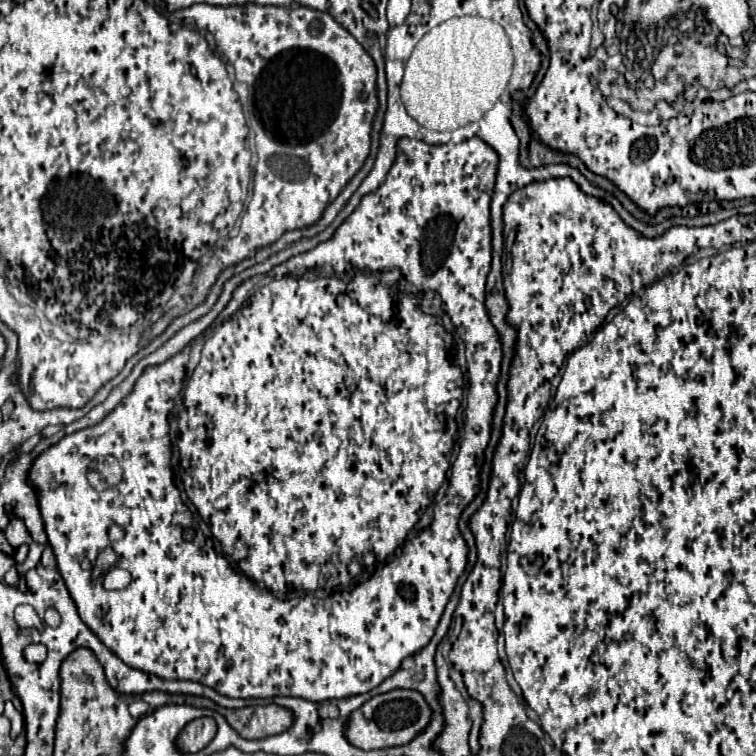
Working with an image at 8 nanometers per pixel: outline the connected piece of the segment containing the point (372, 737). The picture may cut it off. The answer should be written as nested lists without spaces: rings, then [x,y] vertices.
[[[390,690],[386,694],[374,696],[372,700],[356,708],[344,726],[344,736],[352,746],[362,750],[400,746],[408,744],[416,734],[420,734],[426,728],[428,720],[430,708],[416,690]]]

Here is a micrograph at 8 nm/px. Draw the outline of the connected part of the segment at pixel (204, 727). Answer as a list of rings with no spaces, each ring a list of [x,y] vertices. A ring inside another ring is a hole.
[[[198,718],[182,730],[178,746],[184,752],[198,752],[214,738],[214,734],[216,734],[216,722],[212,718]]]

